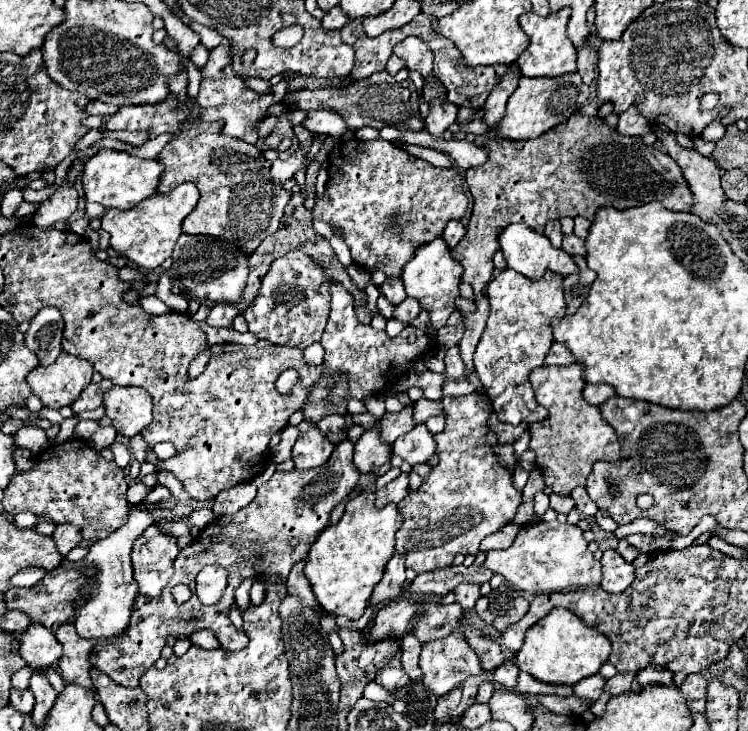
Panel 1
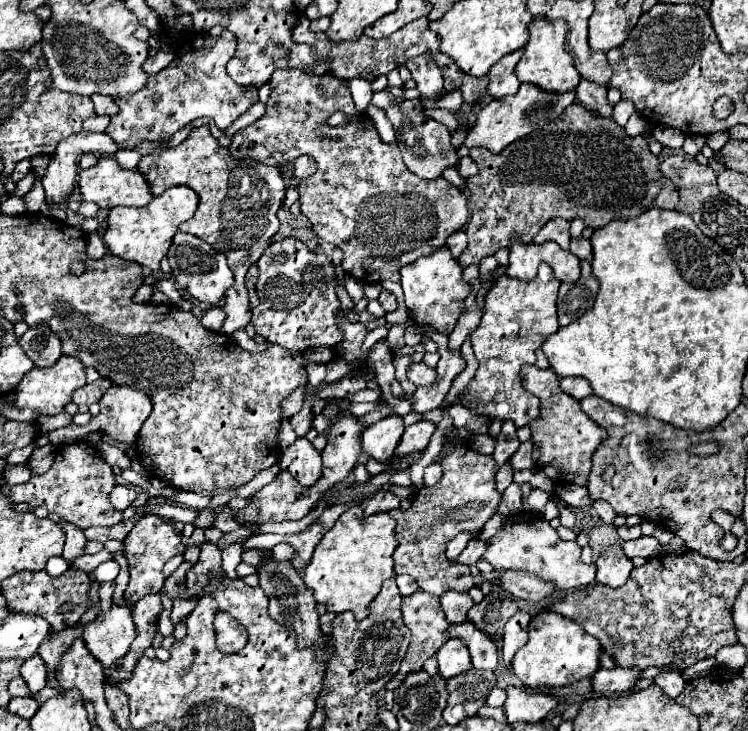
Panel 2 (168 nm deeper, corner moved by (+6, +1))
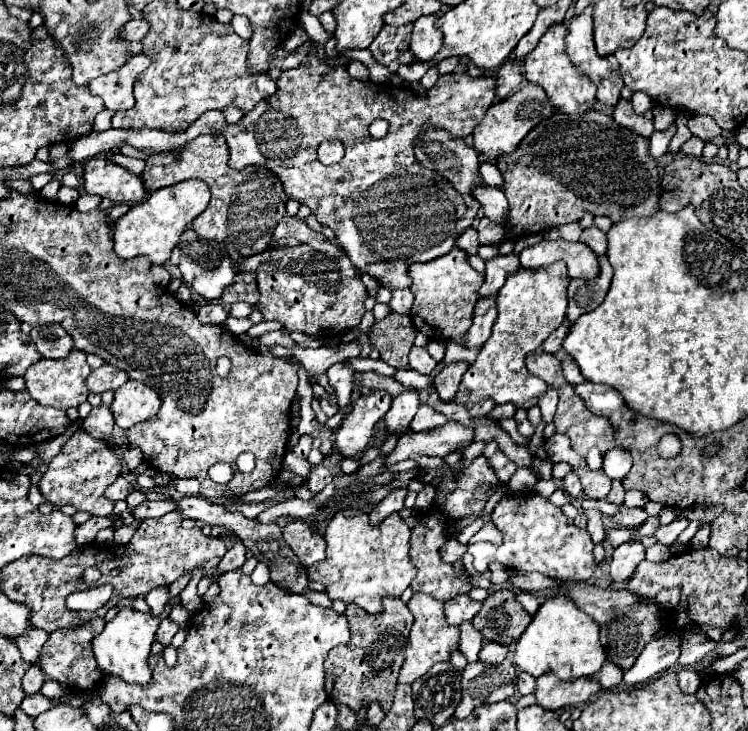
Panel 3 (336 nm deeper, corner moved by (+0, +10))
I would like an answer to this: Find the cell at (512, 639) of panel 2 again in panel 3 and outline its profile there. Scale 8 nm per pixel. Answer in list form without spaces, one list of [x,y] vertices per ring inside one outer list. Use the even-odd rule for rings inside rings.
[[[518,592],[518,594],[516,594],[516,598],[520,600],[520,604],[524,606],[524,610],[526,610],[530,616],[534,616],[534,614],[536,614],[536,610],[540,608],[538,598],[536,598],[534,594],[530,594],[530,592]]]

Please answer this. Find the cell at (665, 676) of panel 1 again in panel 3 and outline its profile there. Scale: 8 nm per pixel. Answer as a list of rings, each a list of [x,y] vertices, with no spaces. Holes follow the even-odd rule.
[[[682,668],[678,672],[678,686],[684,694],[694,694],[702,682],[702,676],[692,668]]]

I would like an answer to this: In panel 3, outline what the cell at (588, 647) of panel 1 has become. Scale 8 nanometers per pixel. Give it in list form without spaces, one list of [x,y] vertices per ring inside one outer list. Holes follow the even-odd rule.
[[[560,594],[546,600],[538,608],[530,626],[516,640],[514,664],[522,672],[532,674],[534,678],[544,672],[552,672],[560,680],[570,680],[570,678],[576,680],[582,676],[590,676],[598,672],[606,662],[606,652],[598,638],[600,638],[600,626],[580,608],[576,608],[576,604],[568,596]]]

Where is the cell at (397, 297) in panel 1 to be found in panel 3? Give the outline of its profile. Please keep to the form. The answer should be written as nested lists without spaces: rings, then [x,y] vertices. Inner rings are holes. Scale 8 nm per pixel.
[[[398,288],[392,290],[392,300],[390,300],[390,310],[398,314],[408,314],[412,308],[412,292],[410,288]]]

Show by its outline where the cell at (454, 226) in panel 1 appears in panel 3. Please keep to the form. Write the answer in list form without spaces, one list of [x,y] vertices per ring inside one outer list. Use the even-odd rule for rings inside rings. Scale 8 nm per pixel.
[[[468,228],[468,230],[456,240],[456,246],[458,246],[460,250],[464,250],[468,256],[474,256],[476,250],[478,250],[478,246],[480,246],[480,242],[478,242],[478,232],[476,232],[474,228]]]

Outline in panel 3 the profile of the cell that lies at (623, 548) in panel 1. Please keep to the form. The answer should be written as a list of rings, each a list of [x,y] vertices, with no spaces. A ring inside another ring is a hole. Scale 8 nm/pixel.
[[[678,516],[678,518],[676,518],[674,522],[670,522],[668,526],[660,526],[660,528],[656,530],[654,538],[658,540],[658,544],[666,544],[666,546],[670,546],[686,526],[688,526],[688,520]]]

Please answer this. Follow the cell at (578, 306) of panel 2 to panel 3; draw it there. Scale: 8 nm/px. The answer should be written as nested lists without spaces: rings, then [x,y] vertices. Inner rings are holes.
[[[598,256],[598,264],[600,264],[600,274],[596,278],[570,280],[568,310],[566,310],[566,318],[570,322],[574,322],[578,316],[582,316],[590,310],[596,310],[606,298],[606,292],[610,288],[610,280],[612,280],[612,266],[606,256]]]

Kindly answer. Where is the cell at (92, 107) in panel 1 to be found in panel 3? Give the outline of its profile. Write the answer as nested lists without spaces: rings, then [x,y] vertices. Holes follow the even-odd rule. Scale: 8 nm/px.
[[[126,62],[126,64],[134,64],[134,70],[120,68],[120,70],[106,74],[106,76],[100,76],[88,84],[92,94],[100,96],[104,100],[105,108],[114,110],[114,112],[128,110],[134,106],[132,84],[134,84],[134,78],[142,70],[136,70],[136,62]]]

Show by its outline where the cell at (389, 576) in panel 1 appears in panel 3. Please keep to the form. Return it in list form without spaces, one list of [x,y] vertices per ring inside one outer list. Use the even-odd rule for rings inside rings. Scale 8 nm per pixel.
[[[392,598],[392,602],[384,602],[384,610],[380,614],[368,614],[360,606],[348,604],[346,618],[352,638],[346,646],[336,646],[334,650],[330,650],[324,662],[326,694],[334,704],[344,704],[354,714],[358,714],[364,706],[370,706],[372,702],[378,702],[382,710],[388,712],[396,692],[398,670],[404,662],[408,646],[412,614],[400,598]]]

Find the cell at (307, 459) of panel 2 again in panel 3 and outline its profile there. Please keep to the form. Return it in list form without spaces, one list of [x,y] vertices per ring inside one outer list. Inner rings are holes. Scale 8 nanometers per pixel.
[[[314,464],[310,468],[310,476],[308,476],[308,482],[306,484],[308,484],[308,488],[310,488],[312,494],[320,492],[330,482],[332,482],[332,472],[324,464]]]

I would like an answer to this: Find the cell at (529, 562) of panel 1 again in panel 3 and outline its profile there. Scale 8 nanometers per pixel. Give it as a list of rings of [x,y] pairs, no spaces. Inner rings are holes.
[[[506,492],[492,512],[492,522],[502,532],[502,544],[478,542],[468,546],[468,552],[474,556],[474,568],[480,574],[488,570],[490,562],[500,562],[516,572],[540,572],[560,580],[588,580],[598,566],[588,530],[570,524],[558,506],[536,492]]]

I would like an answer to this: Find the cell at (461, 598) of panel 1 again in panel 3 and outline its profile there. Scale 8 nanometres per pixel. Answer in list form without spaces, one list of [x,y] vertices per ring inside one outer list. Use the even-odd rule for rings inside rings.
[[[468,594],[460,596],[460,598],[452,598],[444,604],[444,612],[446,612],[446,620],[454,626],[460,626],[466,620],[472,620],[478,612],[480,612],[482,604],[472,600]]]

